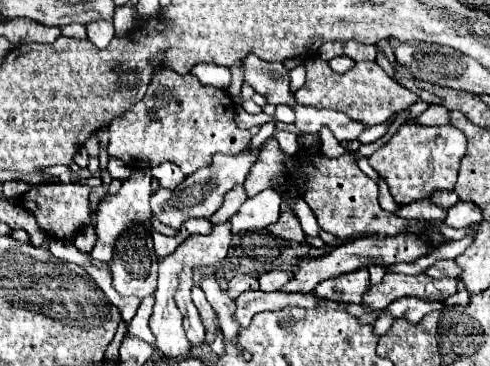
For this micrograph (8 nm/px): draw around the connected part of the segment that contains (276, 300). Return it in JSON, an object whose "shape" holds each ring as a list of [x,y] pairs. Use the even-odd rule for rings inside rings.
{"shape":[[[281,290],[277,292],[243,292],[237,300],[235,300],[235,318],[237,322],[245,328],[251,324],[253,316],[259,312],[267,312],[267,310],[283,310],[289,306],[295,308],[317,308],[319,300],[315,294],[281,294]]]}

